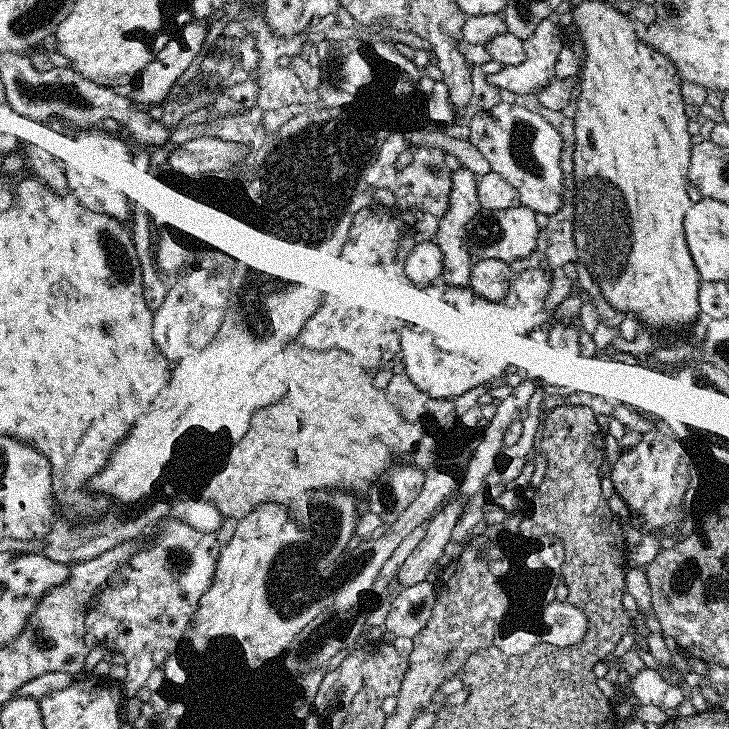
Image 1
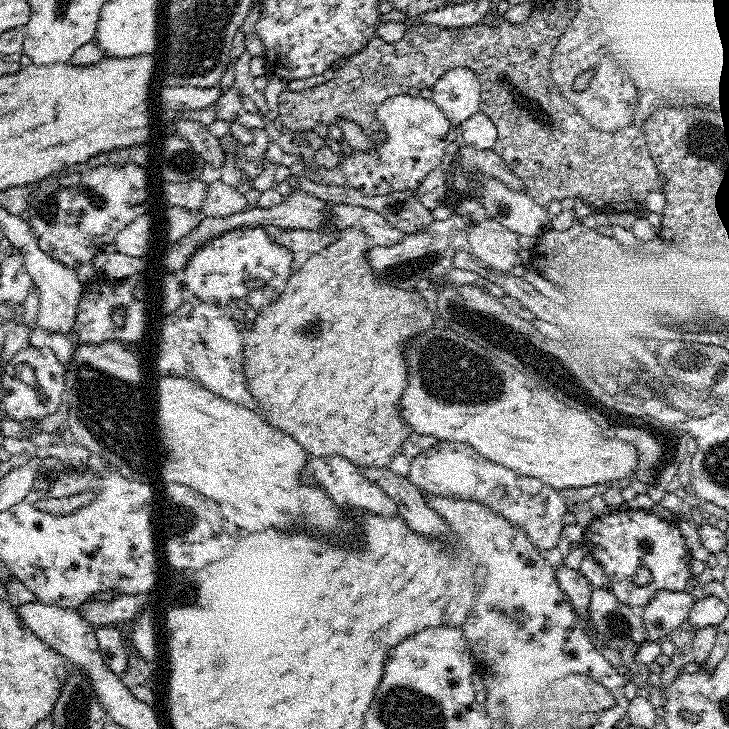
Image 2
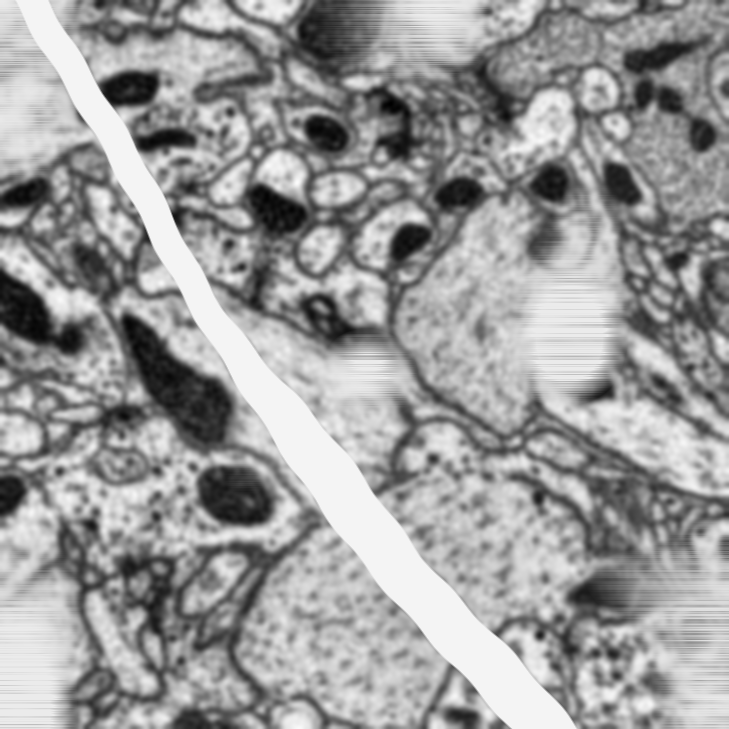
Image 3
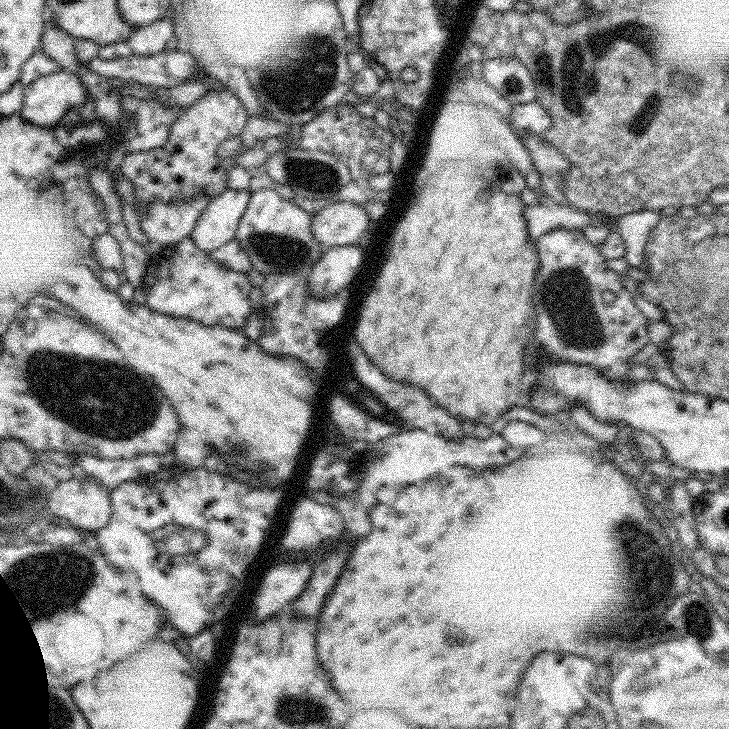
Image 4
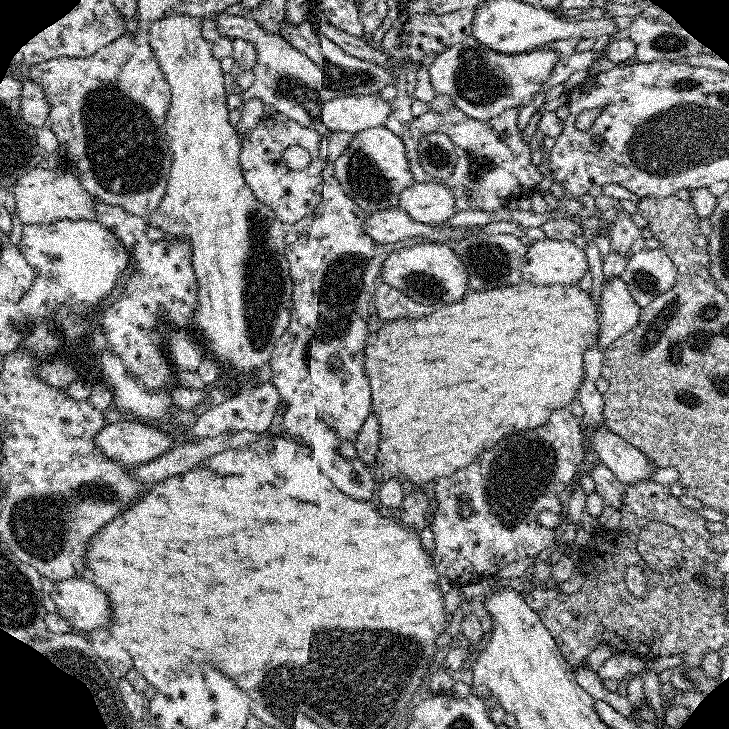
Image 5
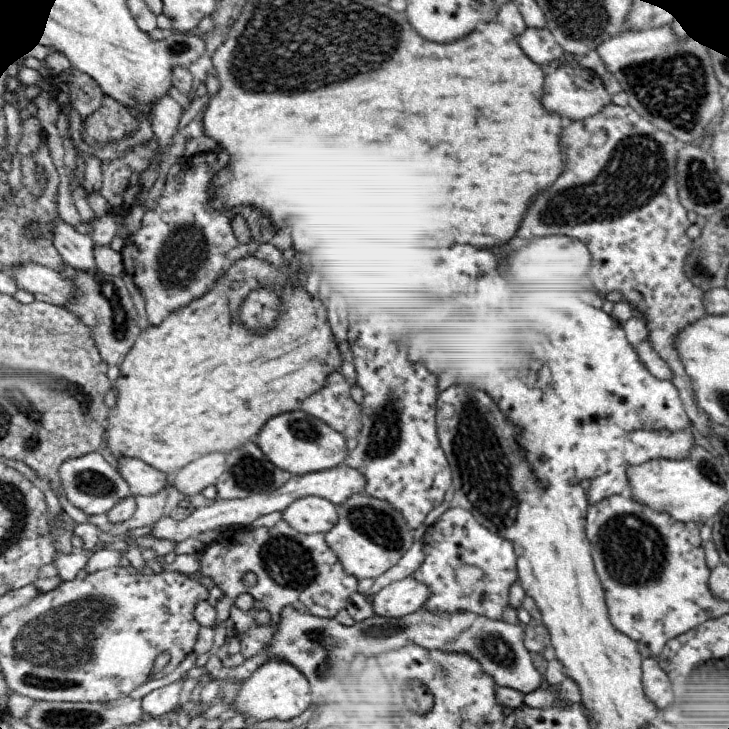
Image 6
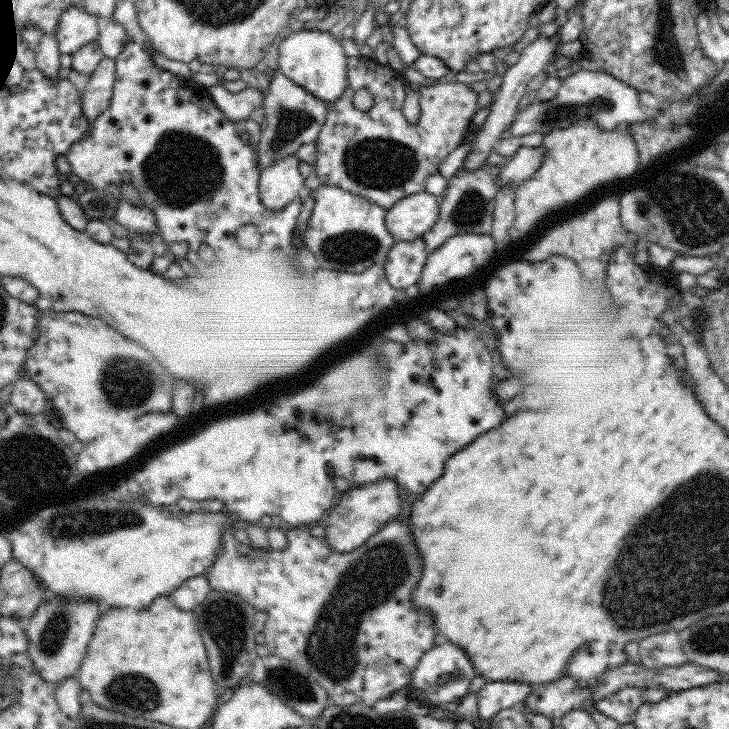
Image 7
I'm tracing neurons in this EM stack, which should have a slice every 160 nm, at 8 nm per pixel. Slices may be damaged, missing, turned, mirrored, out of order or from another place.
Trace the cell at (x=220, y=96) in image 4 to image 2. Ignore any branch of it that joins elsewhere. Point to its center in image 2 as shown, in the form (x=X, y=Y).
(x=76, y=215)

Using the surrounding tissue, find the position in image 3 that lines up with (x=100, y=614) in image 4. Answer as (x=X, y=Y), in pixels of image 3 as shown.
(x=34, y=539)

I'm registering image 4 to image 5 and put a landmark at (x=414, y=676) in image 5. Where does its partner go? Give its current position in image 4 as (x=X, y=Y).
(x=676, y=521)

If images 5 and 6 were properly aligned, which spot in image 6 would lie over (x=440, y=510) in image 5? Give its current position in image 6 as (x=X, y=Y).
(x=262, y=218)

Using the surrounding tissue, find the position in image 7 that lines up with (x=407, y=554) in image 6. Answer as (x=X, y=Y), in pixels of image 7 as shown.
(x=289, y=249)

